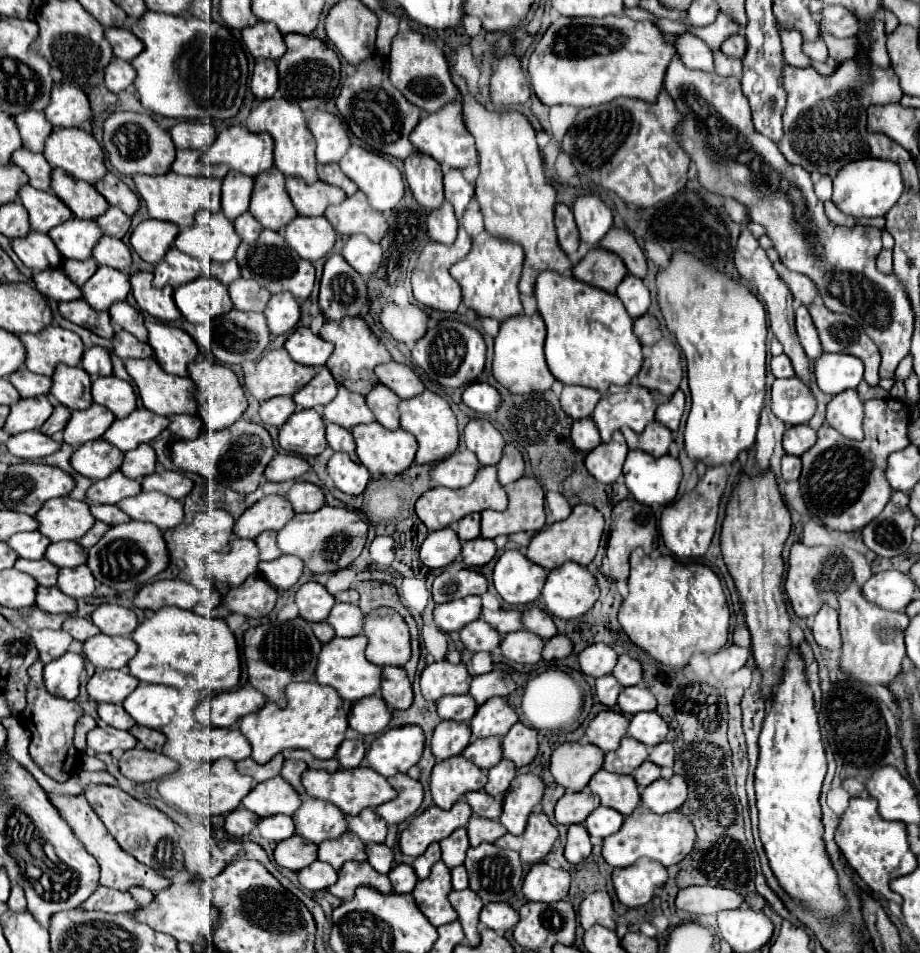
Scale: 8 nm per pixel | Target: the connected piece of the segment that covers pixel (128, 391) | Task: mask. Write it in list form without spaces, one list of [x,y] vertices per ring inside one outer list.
[[[114,375],[100,377],[92,383],[92,399],[94,403],[108,407],[116,419],[124,419],[136,409],[136,395],[132,385]]]

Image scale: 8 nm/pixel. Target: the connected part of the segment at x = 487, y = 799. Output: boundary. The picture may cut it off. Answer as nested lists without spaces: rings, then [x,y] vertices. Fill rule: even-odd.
[[[472,791],[468,795],[464,795],[464,799],[468,801],[468,805],[472,807],[472,811],[480,817],[486,819],[498,819],[502,813],[502,801],[488,795],[486,791]]]

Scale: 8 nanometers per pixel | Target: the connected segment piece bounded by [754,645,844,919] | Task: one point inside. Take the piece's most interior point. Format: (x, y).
(791, 766)

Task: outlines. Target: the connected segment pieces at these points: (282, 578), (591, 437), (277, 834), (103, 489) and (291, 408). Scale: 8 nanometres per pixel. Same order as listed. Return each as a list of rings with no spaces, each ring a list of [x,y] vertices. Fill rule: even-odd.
[[[282,555],[274,561],[260,563],[260,575],[276,589],[290,589],[302,575],[304,561],[292,555]]]
[[[590,417],[578,419],[572,423],[572,443],[576,449],[586,451],[586,453],[596,449],[602,443],[600,433],[598,433],[598,429]]]
[[[270,815],[260,821],[258,831],[268,841],[284,841],[294,835],[294,821],[288,815]]]
[[[114,471],[110,477],[94,481],[94,485],[88,489],[88,503],[110,503],[116,505],[118,501],[138,495],[142,491],[140,481],[124,477],[120,471]]]
[[[274,397],[272,401],[262,403],[260,407],[260,417],[266,425],[274,425],[274,427],[282,427],[288,417],[296,411],[296,405],[290,397]]]

